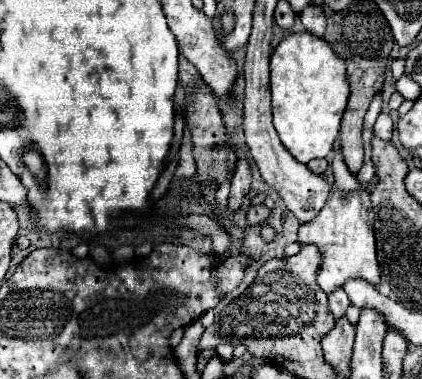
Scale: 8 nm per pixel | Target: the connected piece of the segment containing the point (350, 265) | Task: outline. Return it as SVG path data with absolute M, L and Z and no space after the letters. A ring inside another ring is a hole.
M335 149L333 159L333 191L325 203L325 207L317 213L315 219L303 223L299 227L297 241L301 245L315 245L321 253L321 267L317 275L319 287L329 295L335 289L343 287L349 279L361 277L373 287L379 285L381 271L375 255L375 233L373 233L373 207L369 201L369 193L359 185L357 177L347 169L343 155Z

